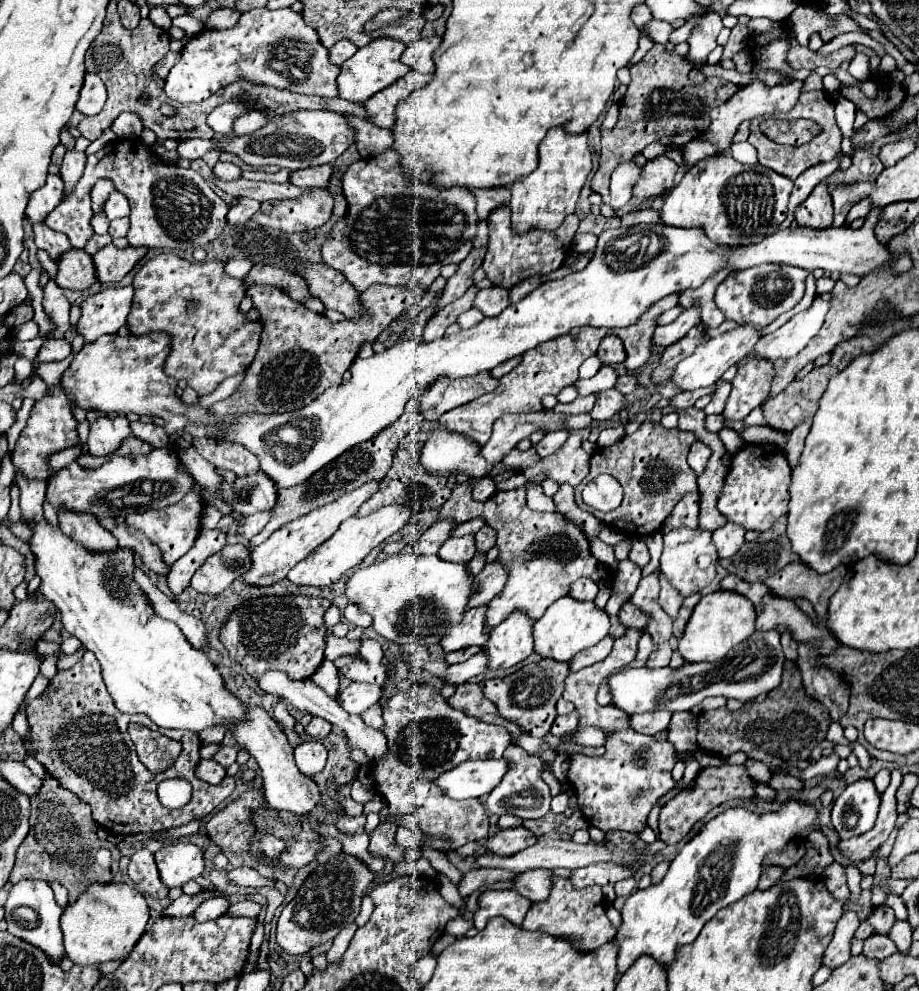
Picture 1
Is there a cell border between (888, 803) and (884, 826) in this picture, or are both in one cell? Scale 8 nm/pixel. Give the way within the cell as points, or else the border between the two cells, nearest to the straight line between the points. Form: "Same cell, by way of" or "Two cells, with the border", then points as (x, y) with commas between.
Same cell, by way of (884, 815)

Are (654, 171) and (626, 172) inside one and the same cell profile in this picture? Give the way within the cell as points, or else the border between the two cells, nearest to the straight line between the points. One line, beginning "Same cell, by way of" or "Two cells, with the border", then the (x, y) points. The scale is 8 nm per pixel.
Two cells, with the border (616, 212), (617, 209), (624, 207), (631, 200), (633, 189), (636, 187), (637, 181), (640, 179), (644, 167)

